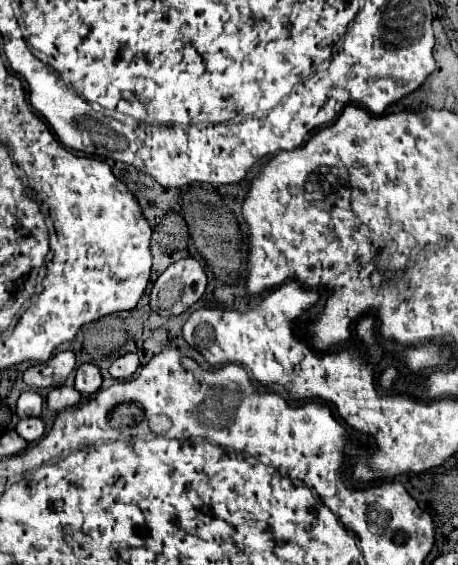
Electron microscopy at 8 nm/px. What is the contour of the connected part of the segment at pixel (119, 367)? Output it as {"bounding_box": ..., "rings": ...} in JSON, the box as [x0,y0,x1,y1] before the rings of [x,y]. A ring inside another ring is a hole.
{"bounding_box":[109,353,139,381],"rings":[[[127,353],[127,355],[119,357],[119,359],[109,367],[109,373],[111,373],[111,377],[123,381],[123,379],[133,377],[133,373],[137,371],[137,367],[139,367],[137,355],[135,355],[135,353]]]}

